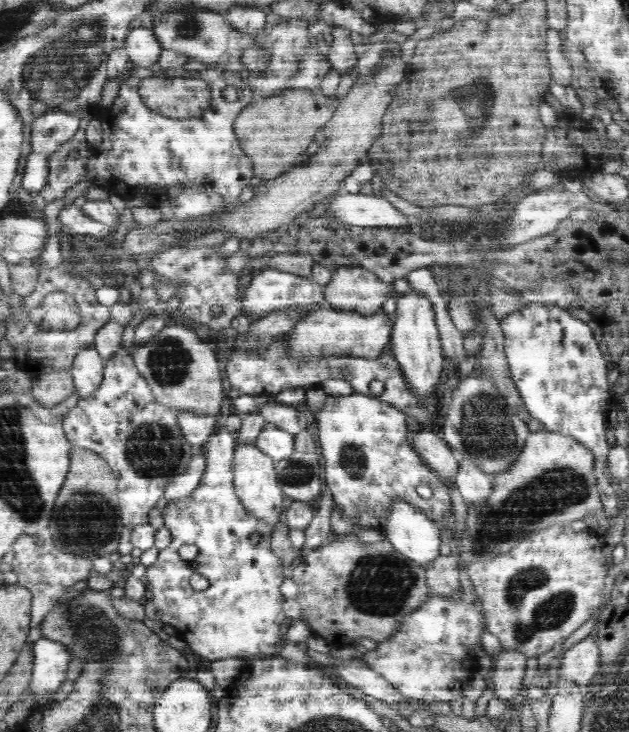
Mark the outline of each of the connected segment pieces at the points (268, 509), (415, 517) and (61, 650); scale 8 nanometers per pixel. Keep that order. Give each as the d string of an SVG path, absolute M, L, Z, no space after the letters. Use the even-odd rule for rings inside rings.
M255 443L236 444L233 457L233 484L236 497L247 512L270 525L281 523L283 516L284 494L277 481L275 464L274 460L263 454Z
M398 506L394 510L394 518L390 518L390 530L383 529L386 540L392 543L392 546L410 558L410 561L416 562L422 569L428 569L440 554L440 527L434 524L422 511L414 509L412 506Z
M35 637L32 646L32 682L28 682L29 693L53 693L66 678L68 664L72 660L69 646L54 639Z

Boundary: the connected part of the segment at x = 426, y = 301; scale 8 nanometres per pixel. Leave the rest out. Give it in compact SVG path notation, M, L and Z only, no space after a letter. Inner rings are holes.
M409 290L405 295L397 296L395 315L396 322L390 336L394 359L400 363L400 369L414 393L418 395L429 393L439 381L439 372L446 365L432 301L425 294Z

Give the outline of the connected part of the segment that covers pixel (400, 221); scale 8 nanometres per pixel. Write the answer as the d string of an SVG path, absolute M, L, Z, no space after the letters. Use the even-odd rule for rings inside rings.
M345 191L332 197L326 204L326 213L334 215L336 221L347 226L366 227L404 227L408 216L383 197L372 194L351 194Z

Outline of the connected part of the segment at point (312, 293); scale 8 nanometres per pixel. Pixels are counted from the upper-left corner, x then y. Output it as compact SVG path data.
M268 268L262 274L255 276L250 284L247 284L242 302L242 312L246 316L254 313L266 316L268 313L277 310L302 308L312 303L319 303L322 300L324 300L323 286L319 285L314 279Z

